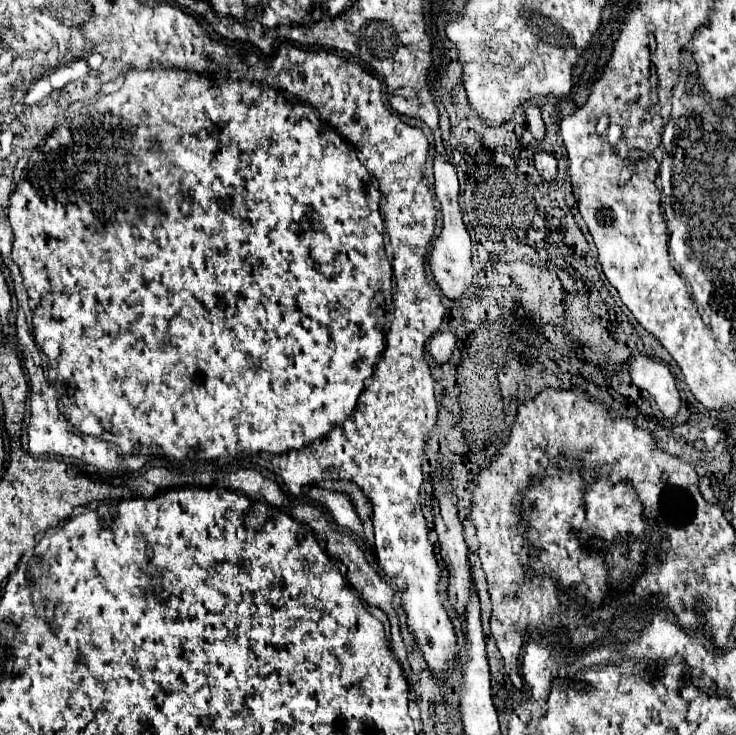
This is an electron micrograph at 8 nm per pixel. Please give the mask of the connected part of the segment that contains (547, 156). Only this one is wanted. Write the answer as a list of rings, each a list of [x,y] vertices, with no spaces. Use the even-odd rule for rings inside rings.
[[[535,151],[535,167],[547,181],[553,181],[557,177],[557,159],[547,151]]]

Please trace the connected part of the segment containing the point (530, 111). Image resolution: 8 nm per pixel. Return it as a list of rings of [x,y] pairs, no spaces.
[[[535,103],[527,105],[525,107],[525,115],[527,115],[527,123],[531,127],[531,133],[535,139],[543,139],[545,137],[545,125],[543,125],[543,119],[541,119],[541,111]]]

